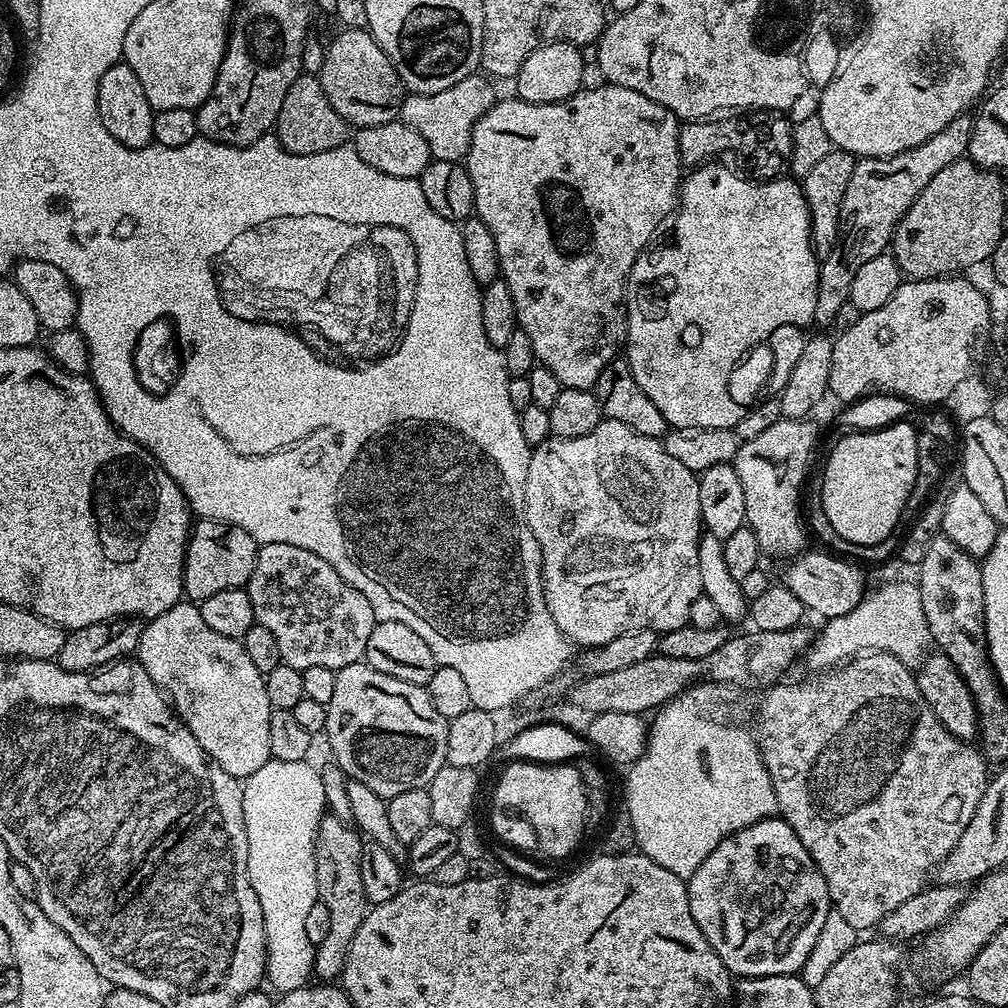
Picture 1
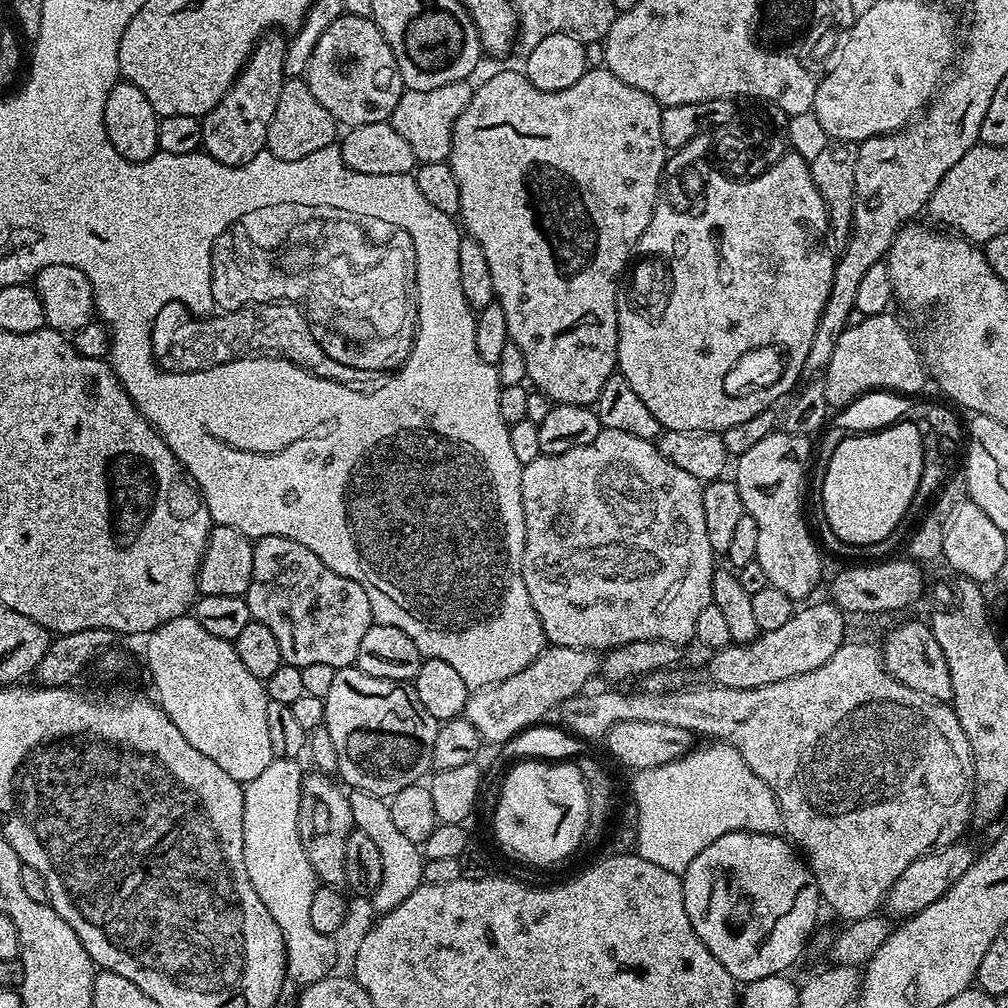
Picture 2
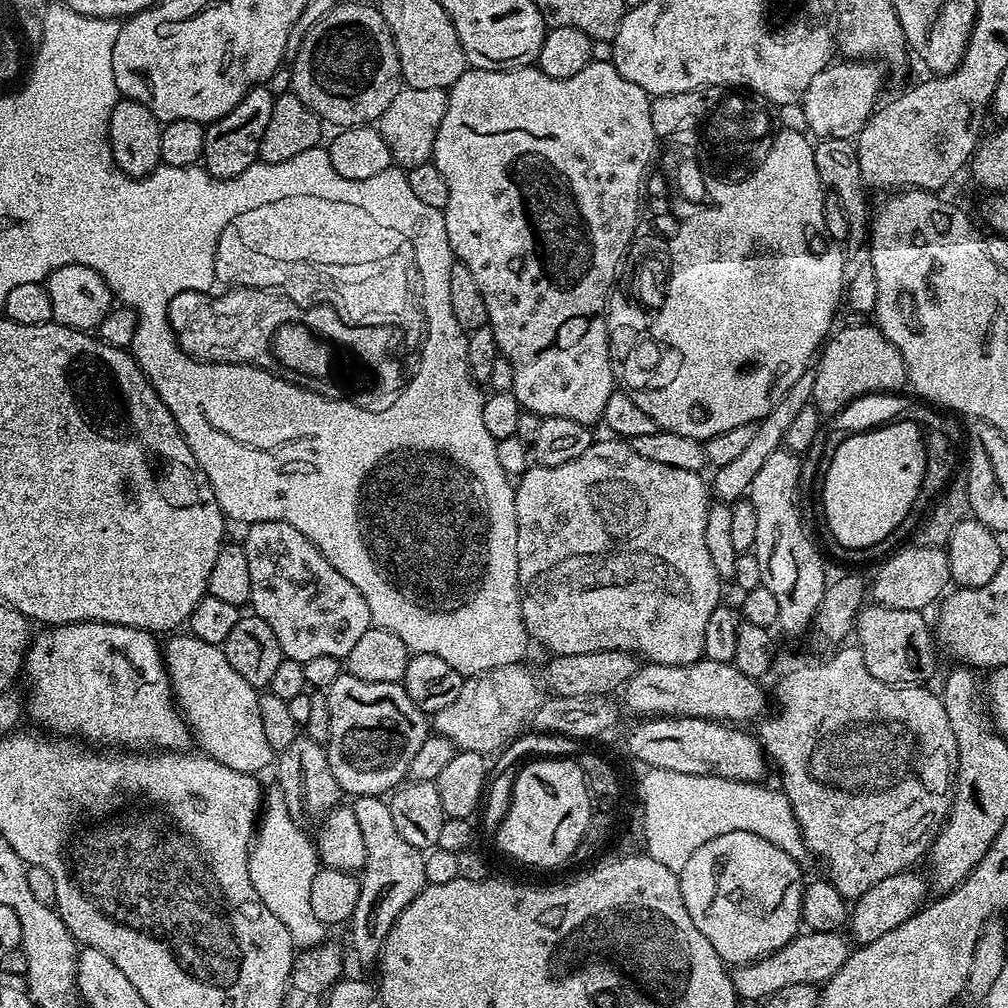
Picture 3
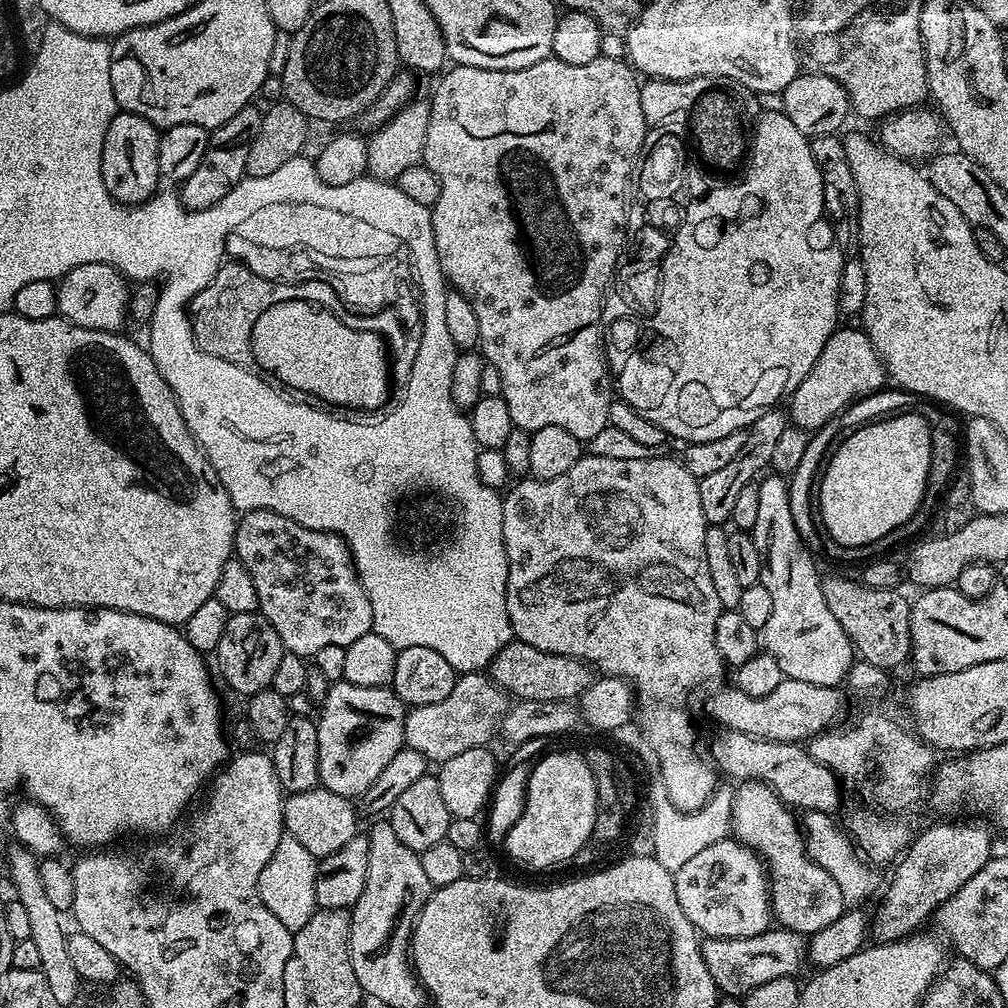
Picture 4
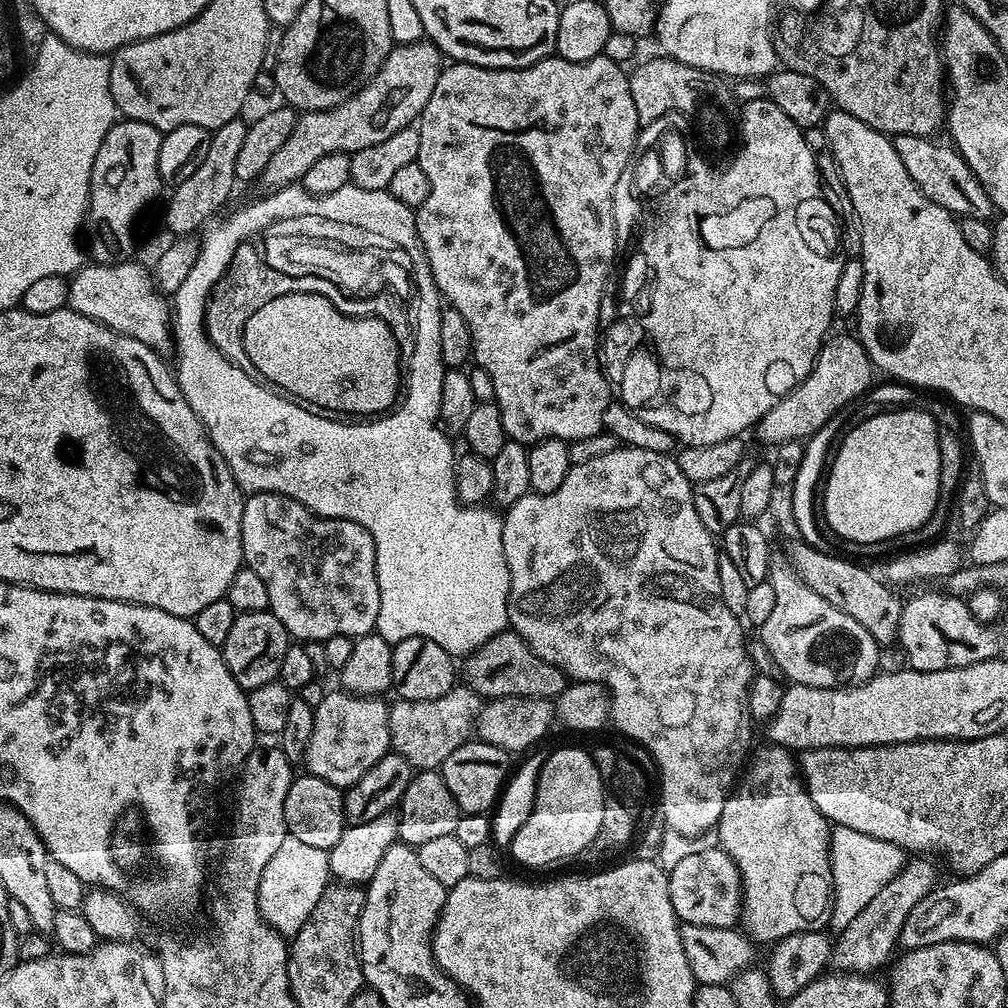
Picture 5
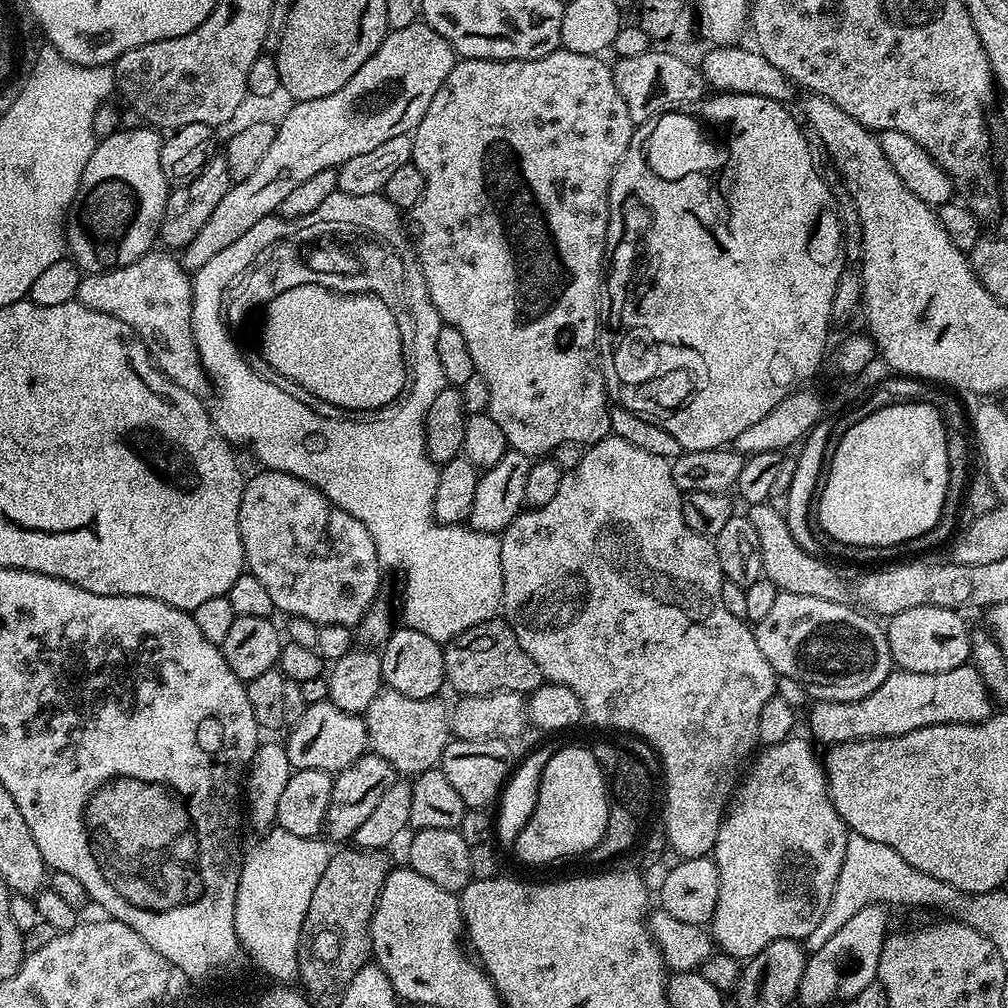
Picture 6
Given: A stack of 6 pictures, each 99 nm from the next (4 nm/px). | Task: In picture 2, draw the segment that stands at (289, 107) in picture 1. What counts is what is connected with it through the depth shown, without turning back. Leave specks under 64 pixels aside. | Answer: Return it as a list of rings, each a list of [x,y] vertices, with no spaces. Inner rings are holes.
[[[285,79],[282,94],[278,94],[278,106],[274,106],[274,118],[270,118],[270,126],[266,130],[266,150],[274,154],[274,158],[297,160],[314,154],[314,150],[322,150],[326,146],[336,144],[338,140],[336,120],[314,98],[307,79]]]

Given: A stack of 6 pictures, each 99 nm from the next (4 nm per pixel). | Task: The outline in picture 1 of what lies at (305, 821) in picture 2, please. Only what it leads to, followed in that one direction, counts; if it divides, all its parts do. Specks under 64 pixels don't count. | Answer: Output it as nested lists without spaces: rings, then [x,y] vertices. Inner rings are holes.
[[[325,815],[316,831],[316,895],[319,903],[330,910],[330,934],[316,945],[314,976],[320,982],[336,982],[344,975],[346,958],[358,926],[370,907],[362,886],[362,846],[365,841],[355,827],[337,816]]]

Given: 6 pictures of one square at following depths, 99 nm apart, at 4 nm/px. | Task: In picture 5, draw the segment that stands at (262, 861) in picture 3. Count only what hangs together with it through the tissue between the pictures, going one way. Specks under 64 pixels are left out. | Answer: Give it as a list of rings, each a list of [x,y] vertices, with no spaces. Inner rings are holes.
[[[287,836],[282,846],[278,846],[274,858],[266,862],[266,870],[262,870],[262,878],[256,891],[260,917],[281,936],[296,936],[298,930],[302,930],[306,918],[310,918],[314,906],[318,906],[318,898],[322,898],[329,884],[327,851],[306,846],[306,842],[298,842],[298,838]]]

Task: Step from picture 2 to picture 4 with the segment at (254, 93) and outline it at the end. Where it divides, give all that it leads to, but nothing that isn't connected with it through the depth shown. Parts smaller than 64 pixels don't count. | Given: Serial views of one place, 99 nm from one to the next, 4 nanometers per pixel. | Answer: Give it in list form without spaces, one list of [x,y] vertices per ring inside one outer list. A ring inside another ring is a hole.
[[[249,106],[243,108],[238,114],[234,114],[234,118],[230,118],[230,122],[211,129],[211,139],[213,141],[221,140],[224,144],[218,145],[217,148],[216,145],[209,147],[203,162],[198,166],[198,170],[194,170],[194,174],[190,174],[190,178],[186,178],[179,185],[180,203],[185,208],[194,212],[203,208],[212,208],[222,198],[226,198],[226,194],[230,194],[230,190],[235,184],[245,179],[244,166],[246,164],[248,145],[244,142],[251,140],[258,130],[261,115],[262,112],[259,107],[256,109],[256,106]],[[231,140],[241,140],[241,144],[228,144]]]

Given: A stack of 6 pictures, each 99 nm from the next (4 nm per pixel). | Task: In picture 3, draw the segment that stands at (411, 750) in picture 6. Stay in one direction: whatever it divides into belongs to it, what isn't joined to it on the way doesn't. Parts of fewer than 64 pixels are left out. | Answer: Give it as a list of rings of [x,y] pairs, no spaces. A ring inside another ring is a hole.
[[[527,663],[507,664],[494,670],[467,677],[462,694],[434,713],[435,735],[445,736],[462,752],[499,753],[525,731],[532,715],[546,699],[541,677],[527,668]]]

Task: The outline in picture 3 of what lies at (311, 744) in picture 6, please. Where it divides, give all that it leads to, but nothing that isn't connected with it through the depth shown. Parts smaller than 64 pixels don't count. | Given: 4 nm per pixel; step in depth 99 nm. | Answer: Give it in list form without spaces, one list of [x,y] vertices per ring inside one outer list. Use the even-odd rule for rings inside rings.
[[[341,674],[326,693],[330,710],[328,761],[341,793],[349,792],[352,798],[383,797],[405,783],[422,742],[430,734],[430,720],[410,702],[403,683],[362,682],[362,678]]]

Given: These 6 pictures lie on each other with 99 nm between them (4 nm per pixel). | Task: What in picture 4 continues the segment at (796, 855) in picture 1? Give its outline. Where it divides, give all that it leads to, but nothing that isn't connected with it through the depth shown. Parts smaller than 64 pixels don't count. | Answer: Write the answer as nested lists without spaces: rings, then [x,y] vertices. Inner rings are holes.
[[[729,838],[706,846],[674,875],[678,906],[682,906],[682,914],[690,918],[697,933],[705,937],[738,938],[769,931],[774,917],[768,874],[760,857],[739,840]]]

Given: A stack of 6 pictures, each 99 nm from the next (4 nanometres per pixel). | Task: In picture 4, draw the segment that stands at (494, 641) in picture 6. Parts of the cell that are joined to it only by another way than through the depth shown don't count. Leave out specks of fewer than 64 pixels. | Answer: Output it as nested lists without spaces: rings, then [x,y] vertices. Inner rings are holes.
[[[513,639],[507,644],[486,669],[487,675],[497,688],[516,700],[551,700],[575,701],[592,684],[594,669],[578,658],[570,658],[562,654],[550,654],[538,650],[520,640]]]

